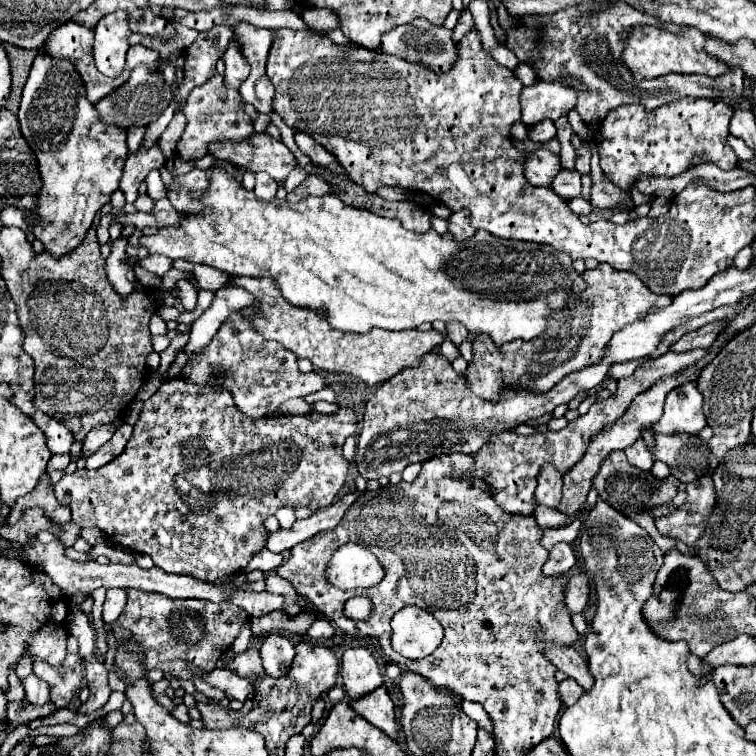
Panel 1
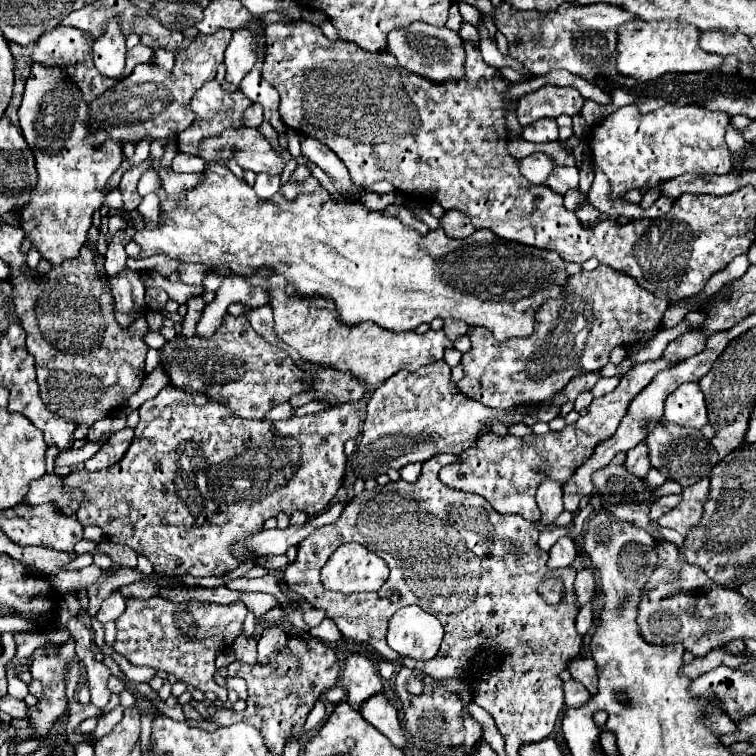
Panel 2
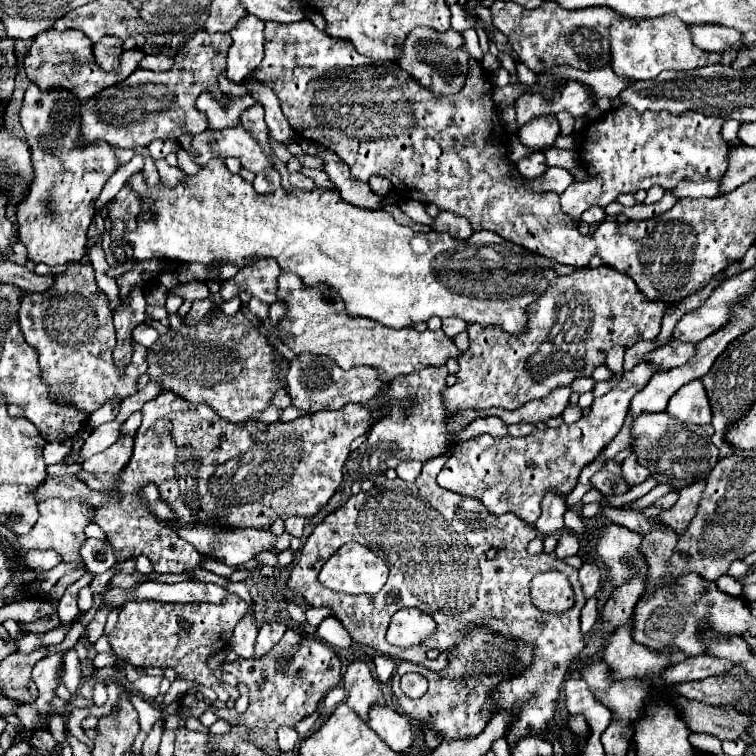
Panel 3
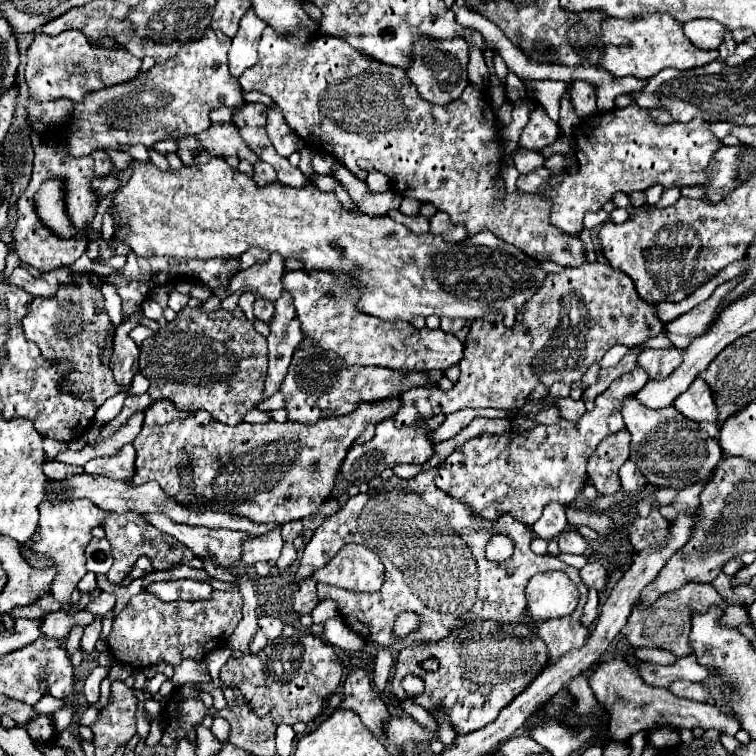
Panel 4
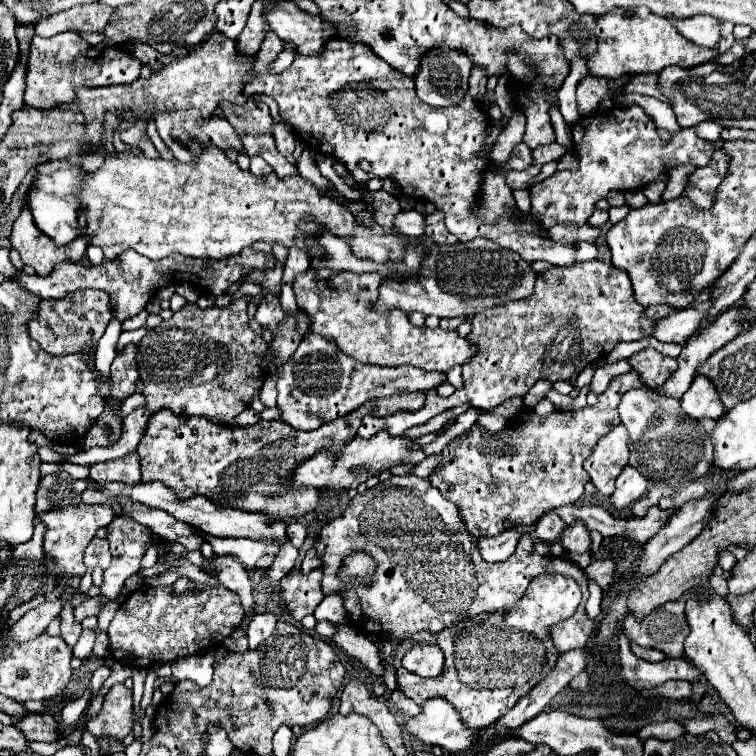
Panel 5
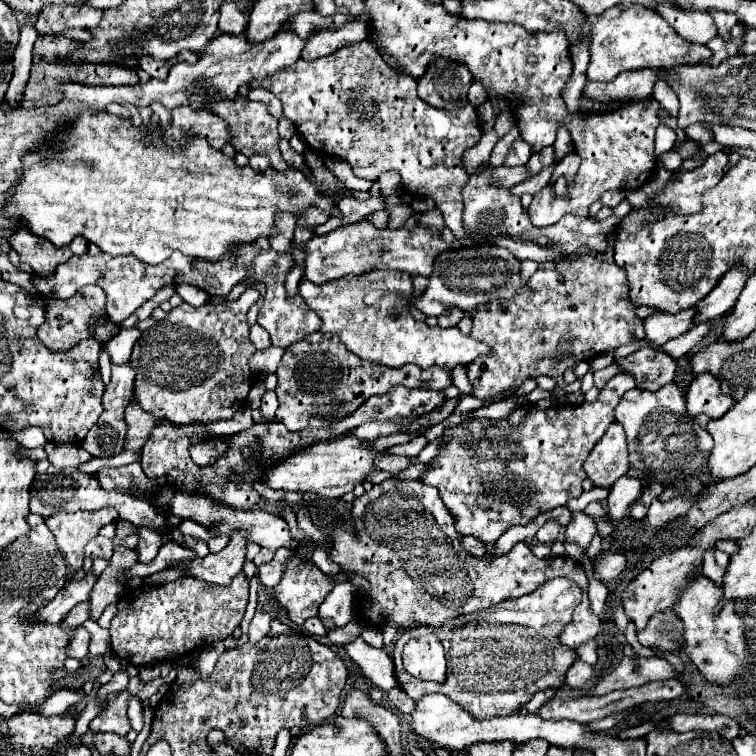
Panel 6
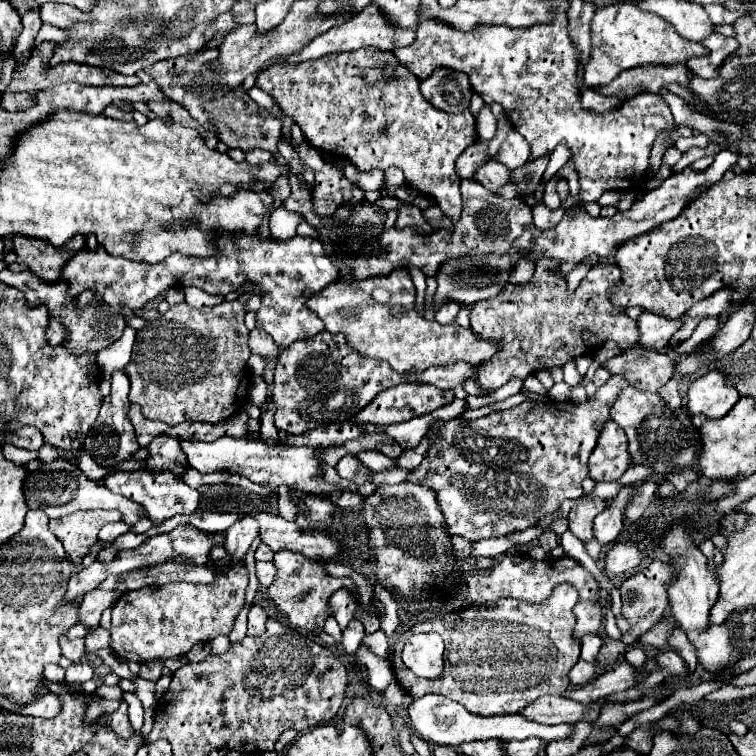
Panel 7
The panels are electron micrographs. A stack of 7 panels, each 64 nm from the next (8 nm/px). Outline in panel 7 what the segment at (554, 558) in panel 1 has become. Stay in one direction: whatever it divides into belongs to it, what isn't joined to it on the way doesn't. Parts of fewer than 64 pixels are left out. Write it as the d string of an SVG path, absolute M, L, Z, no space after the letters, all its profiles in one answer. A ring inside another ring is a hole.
M576 498L572 504L572 510L568 514L568 522L570 522L570 530L582 540L590 540L592 538L592 522L594 518L608 506L608 502L604 498Z

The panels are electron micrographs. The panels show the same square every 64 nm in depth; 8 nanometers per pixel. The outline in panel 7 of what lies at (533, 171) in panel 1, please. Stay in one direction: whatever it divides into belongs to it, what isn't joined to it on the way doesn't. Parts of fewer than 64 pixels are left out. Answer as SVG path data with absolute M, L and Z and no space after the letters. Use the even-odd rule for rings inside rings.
M510 130L510 134L506 136L506 140L502 142L502 146L500 146L498 154L496 154L496 160L500 164L504 164L506 168L514 170L514 168L524 166L528 156L530 156L528 142L516 130Z

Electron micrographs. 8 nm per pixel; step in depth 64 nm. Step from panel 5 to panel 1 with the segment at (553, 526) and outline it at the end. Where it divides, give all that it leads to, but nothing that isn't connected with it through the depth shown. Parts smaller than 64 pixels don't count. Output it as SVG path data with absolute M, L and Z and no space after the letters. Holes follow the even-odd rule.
M544 464L538 478L536 502L556 510L560 504L560 498L562 498L562 474L552 464Z

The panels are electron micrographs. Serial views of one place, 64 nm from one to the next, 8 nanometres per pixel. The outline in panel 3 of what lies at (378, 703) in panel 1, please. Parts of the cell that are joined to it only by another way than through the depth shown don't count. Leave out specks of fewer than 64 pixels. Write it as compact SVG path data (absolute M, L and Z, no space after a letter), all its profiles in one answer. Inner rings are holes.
M388 706L372 708L368 726L376 730L380 740L384 740L384 744L388 744L394 752L404 752L418 734L406 716L400 716Z

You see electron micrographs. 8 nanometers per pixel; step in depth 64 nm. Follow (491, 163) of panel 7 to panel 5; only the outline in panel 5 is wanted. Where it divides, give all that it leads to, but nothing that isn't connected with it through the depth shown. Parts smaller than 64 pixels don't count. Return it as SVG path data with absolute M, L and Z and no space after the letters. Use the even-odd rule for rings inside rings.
M532 166L532 168L522 170L522 172L520 170L506 170L504 172L504 180L508 180L508 186L512 190L518 190L518 188L526 188L538 172L540 172L538 166Z

